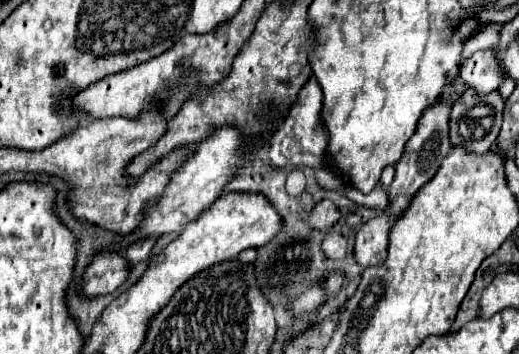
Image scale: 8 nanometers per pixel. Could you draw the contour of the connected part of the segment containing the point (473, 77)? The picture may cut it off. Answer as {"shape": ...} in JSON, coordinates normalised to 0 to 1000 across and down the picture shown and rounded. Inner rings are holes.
{"shape":[[[931,141],[892,169],[884,215],[900,237],[900,249],[911,249],[915,266],[934,271],[958,254],[961,232],[969,226],[969,192],[961,186],[946,141]]]}

